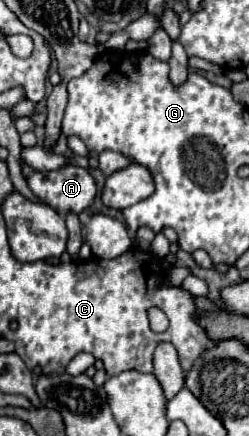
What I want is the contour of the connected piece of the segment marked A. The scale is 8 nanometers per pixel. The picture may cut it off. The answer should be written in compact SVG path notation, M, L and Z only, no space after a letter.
M65 166L53 172L35 172L27 178L31 190L51 208L59 212L75 212L89 208L97 194L97 182L87 168Z

